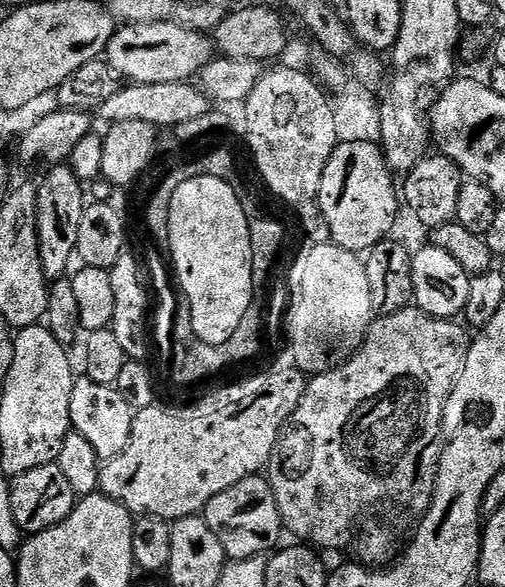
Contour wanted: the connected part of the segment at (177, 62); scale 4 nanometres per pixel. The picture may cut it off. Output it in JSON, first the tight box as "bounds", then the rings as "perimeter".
{"bounds":[105,23,213,84],"perimeter":[[[132,23],[116,30],[107,46],[105,58],[116,75],[132,84],[186,83],[194,80],[205,64],[211,62],[213,43],[204,32],[190,31],[181,25]]]}

